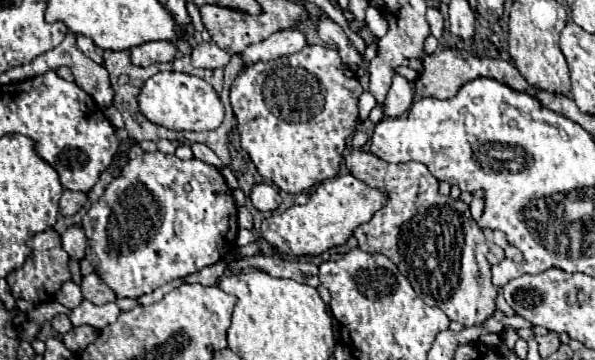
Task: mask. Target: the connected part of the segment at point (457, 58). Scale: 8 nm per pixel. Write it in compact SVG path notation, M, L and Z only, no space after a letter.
M444 49L440 53L432 53L432 55L424 55L422 57L422 71L420 77L412 83L414 85L414 93L418 97L436 97L436 99L450 99L458 93L458 89L478 77L488 77L494 81L500 81L504 85L508 85L514 91L524 91L524 93L536 93L538 89L534 89L532 85L526 83L526 79L518 73L518 69L504 61L504 59L490 59L490 57L474 57L468 51L458 51L458 49Z

